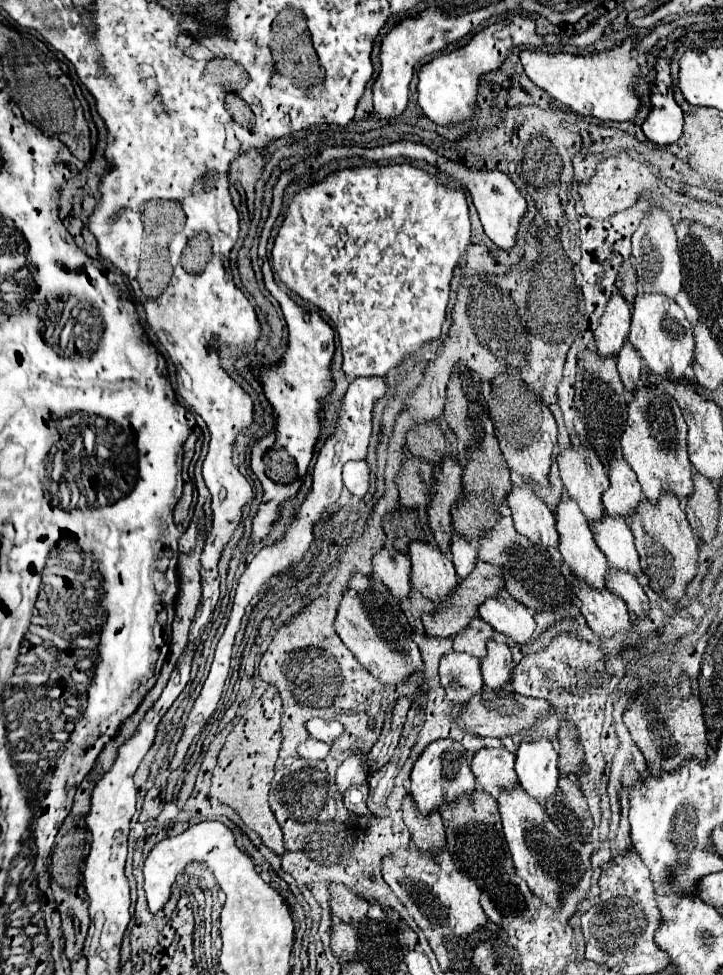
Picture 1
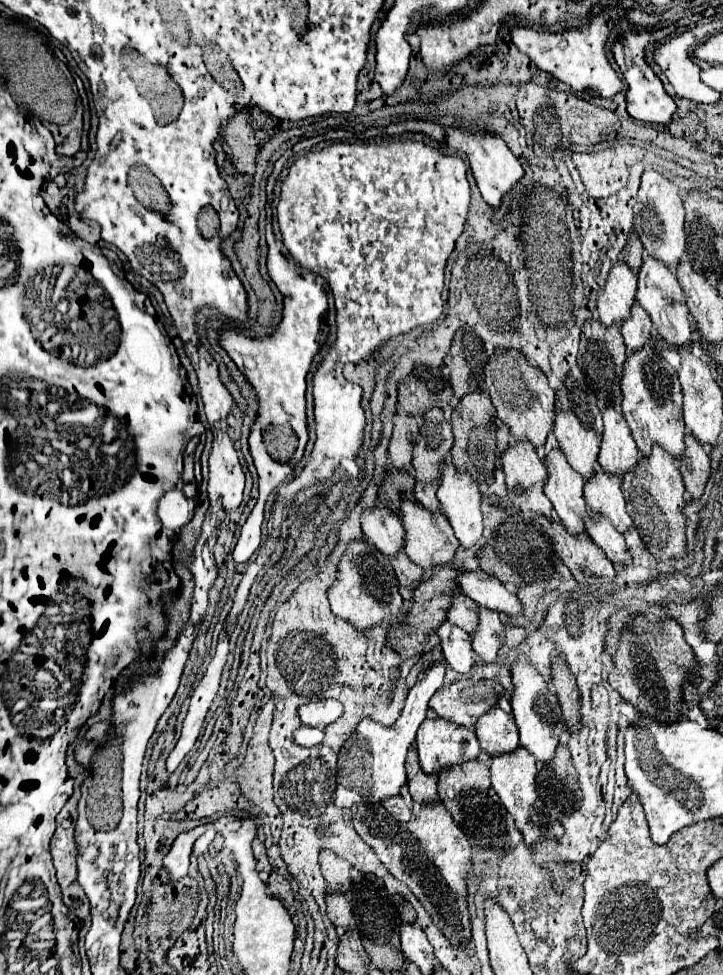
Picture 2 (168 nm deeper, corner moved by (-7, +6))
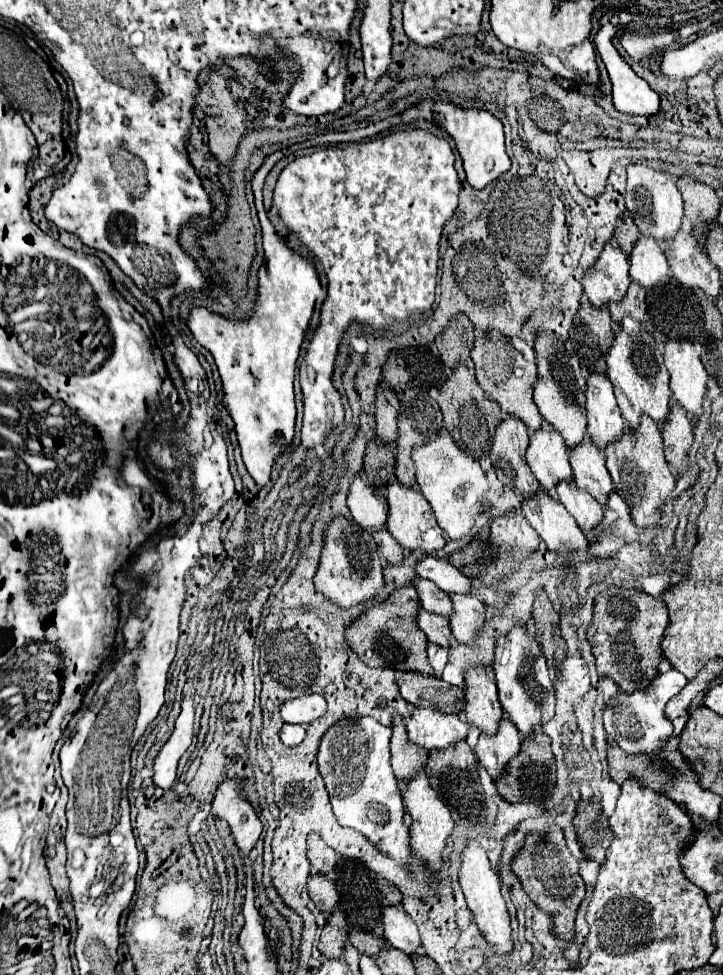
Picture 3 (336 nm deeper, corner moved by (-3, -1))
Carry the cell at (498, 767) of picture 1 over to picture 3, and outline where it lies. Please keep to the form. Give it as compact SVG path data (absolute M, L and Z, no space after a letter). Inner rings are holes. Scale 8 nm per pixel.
M485 666L465 670L465 700L467 722L475 724L483 732L495 734L503 710L497 698L495 678Z

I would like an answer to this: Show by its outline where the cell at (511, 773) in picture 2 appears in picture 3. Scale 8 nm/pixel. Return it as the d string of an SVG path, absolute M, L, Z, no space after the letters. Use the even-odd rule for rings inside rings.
M501 718L501 726L497 726L497 734L481 734L475 746L477 760L485 766L489 776L497 780L507 762L519 754L521 736L517 734L517 726L509 722L509 718Z

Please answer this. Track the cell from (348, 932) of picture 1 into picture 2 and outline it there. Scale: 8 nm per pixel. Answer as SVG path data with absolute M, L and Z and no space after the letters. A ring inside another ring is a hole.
M327 893L325 903L327 903L327 917L331 919L331 923L343 931L351 929L353 911L351 911L351 903L347 901L347 897L339 893Z

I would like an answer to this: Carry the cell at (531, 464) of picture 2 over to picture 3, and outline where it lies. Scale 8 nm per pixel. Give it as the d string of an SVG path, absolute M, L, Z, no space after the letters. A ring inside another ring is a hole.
M505 416L497 426L491 442L491 460L497 478L513 488L519 496L531 496L537 492L539 482L533 478L525 462L525 450L529 446L529 434L525 422L517 416Z

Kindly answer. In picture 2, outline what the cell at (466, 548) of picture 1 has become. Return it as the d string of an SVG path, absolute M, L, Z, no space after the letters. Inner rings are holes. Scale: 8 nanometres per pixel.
M445 461L441 465L441 485L437 497L461 547L469 549L477 545L483 535L479 483L469 473L457 473L457 469Z

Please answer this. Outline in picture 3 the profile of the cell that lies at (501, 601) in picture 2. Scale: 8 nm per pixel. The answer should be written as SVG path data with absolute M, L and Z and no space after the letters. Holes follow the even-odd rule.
M423 556L421 560L417 560L415 570L417 570L417 576L421 576L425 580L429 578L431 582L435 582L447 594L467 594L467 592L471 592L469 578L445 560L439 560L439 558L433 558L433 556Z

